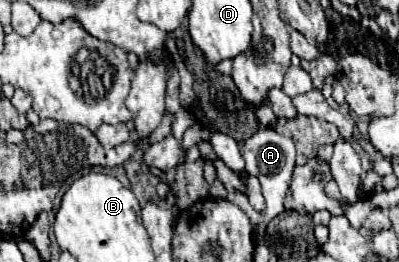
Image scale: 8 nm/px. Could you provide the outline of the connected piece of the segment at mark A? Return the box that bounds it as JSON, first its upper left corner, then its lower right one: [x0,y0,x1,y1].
[241,128,295,237]

